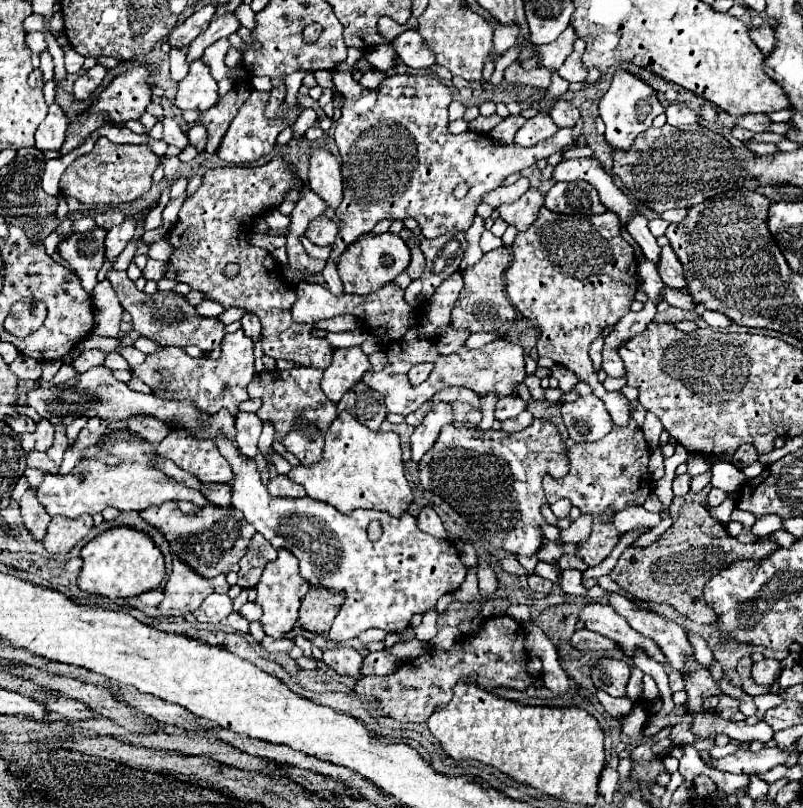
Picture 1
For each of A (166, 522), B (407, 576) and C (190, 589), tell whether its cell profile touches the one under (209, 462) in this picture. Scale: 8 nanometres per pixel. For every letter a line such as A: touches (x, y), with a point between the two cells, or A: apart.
A: apart
B: touches (226, 461)
C: apart

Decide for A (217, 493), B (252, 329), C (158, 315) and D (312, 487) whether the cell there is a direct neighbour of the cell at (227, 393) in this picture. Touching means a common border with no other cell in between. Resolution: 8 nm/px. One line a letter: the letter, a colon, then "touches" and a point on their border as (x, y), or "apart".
A: apart
B: touches (247, 336)
C: touches (172, 345)
D: apart

